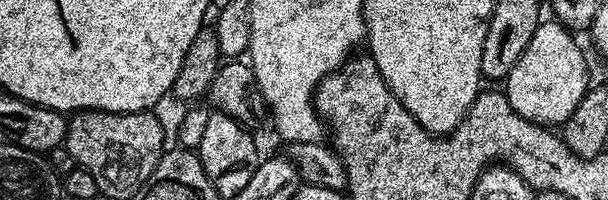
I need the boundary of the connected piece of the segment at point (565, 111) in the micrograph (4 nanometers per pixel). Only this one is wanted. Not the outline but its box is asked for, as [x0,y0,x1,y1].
[505,20,589,127]

